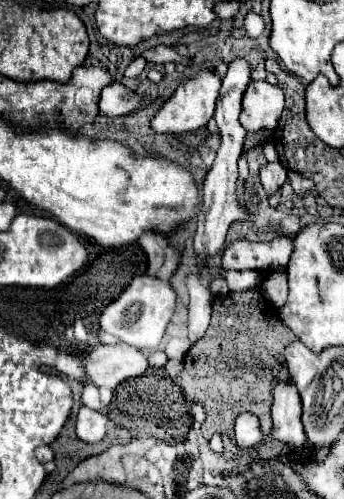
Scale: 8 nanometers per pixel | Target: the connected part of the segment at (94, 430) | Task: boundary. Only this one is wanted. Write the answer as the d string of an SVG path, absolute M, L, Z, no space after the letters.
M81 406L75 428L77 428L79 440L83 440L87 444L101 442L103 436L105 436L105 430L107 430L107 416L103 412Z

